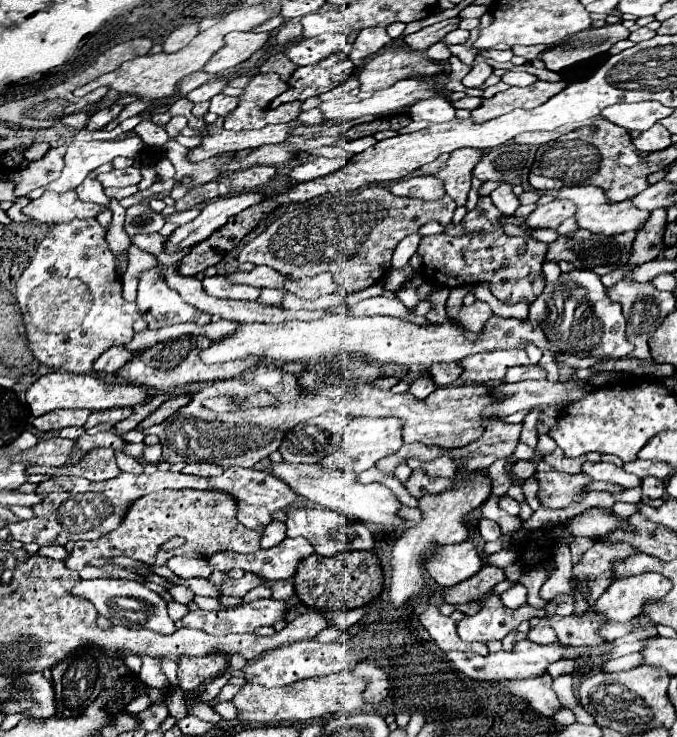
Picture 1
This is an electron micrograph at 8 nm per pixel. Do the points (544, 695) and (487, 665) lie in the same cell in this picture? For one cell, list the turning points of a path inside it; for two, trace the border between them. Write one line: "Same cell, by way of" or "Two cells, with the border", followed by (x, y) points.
Two cells, with the border (498, 683), (500, 681), (519, 681), (527, 678), (534, 678), (535, 676), (540, 676), (547, 673)

